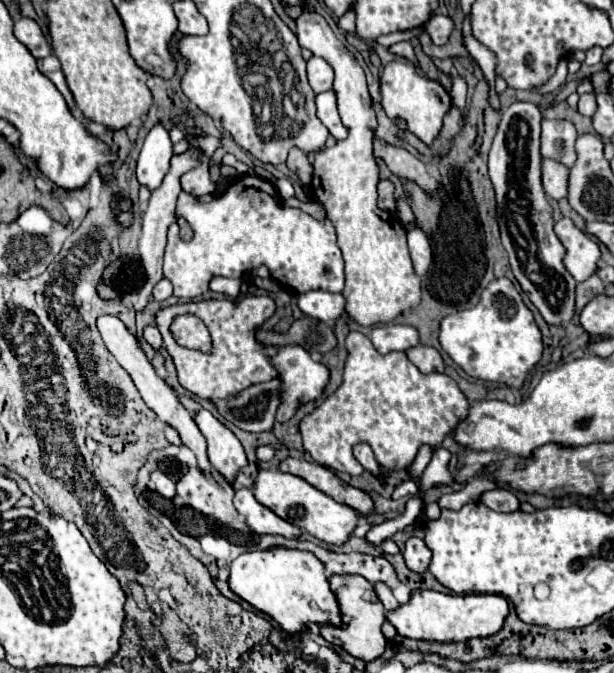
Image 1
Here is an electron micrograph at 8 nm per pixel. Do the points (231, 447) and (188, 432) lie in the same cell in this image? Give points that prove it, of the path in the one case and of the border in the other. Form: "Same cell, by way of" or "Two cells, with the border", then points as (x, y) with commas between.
Two cells, with the border (192, 414), (195, 424), (197, 424), (201, 434), (205, 437), (208, 446), (209, 462), (214, 470)

